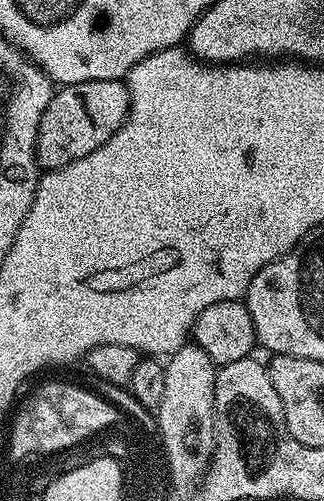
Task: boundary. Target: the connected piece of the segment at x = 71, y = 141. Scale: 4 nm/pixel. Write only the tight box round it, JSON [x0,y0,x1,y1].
[34,80,130,170]

